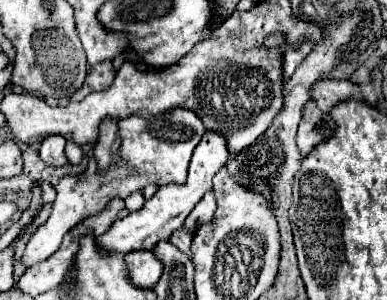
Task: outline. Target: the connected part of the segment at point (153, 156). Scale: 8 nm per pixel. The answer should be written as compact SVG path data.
M185 108L169 110L153 120L129 116L125 120L119 120L117 126L121 136L121 152L119 152L121 162L113 164L109 172L103 176L93 174L89 178L83 178L81 174L77 174L77 176L65 176L59 180L59 184L55 184L57 198L53 202L53 212L49 220L43 226L39 226L37 232L31 236L31 240L23 250L23 256L19 258L19 262L25 268L47 260L61 246L65 232L69 232L85 218L99 214L111 198L115 196L125 198L131 192L145 188L147 184L157 184L157 186L165 186L173 182L183 184L187 180L191 154L205 134L205 126L201 126L201 120L197 118L197 114Z

